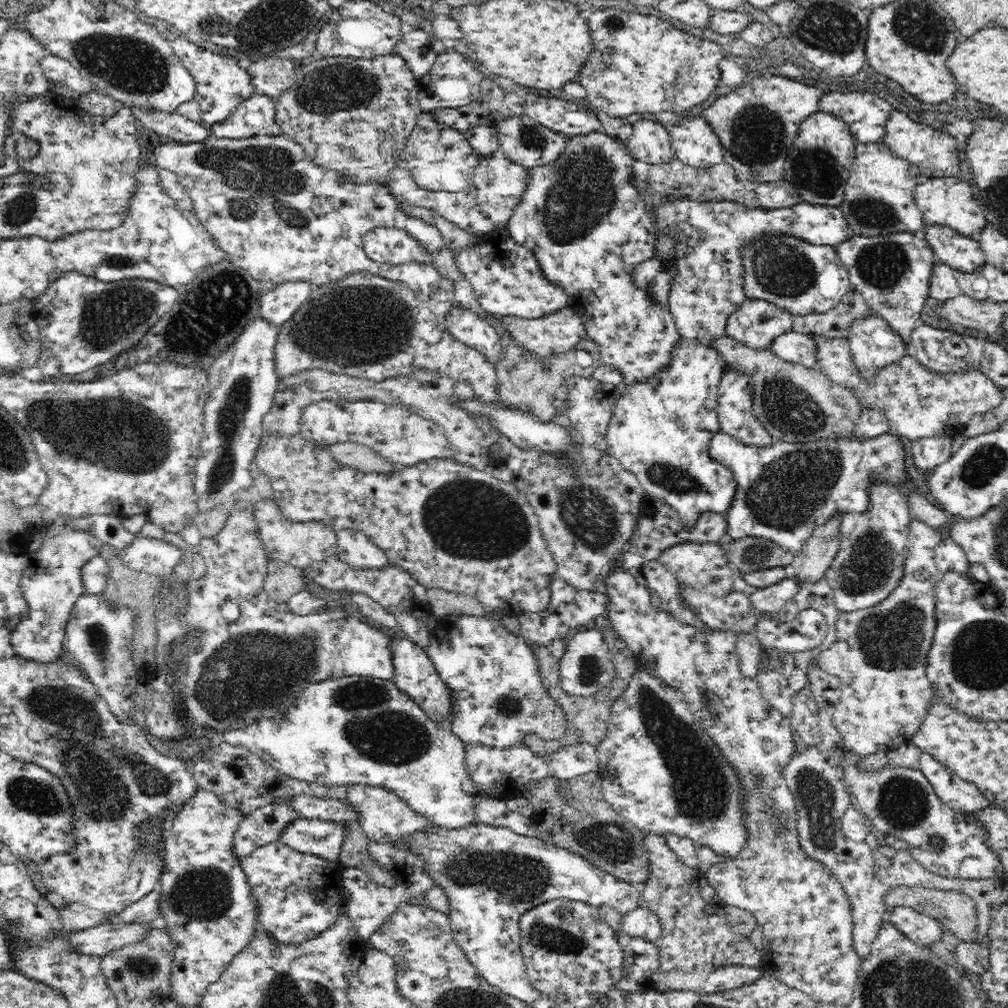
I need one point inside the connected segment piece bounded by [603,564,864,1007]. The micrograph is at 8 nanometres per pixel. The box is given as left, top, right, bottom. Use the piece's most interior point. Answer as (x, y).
(804, 923)

